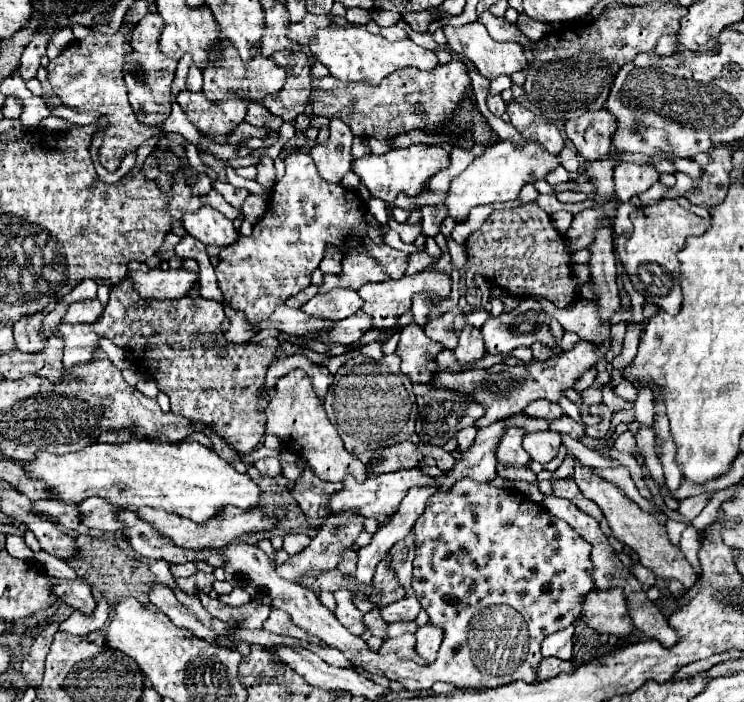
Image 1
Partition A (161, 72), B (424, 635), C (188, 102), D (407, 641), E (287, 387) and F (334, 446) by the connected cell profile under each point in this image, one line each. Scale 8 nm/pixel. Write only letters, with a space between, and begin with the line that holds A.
A
B
C
D
E F

